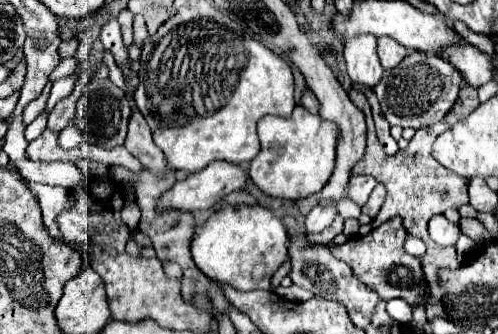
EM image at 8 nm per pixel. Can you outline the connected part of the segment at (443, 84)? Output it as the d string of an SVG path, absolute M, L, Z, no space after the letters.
M411 52L409 56L405 56L405 60L401 60L401 64L397 64L397 68L385 70L383 78L373 90L391 126L419 130L445 118L449 108L453 108L453 104L457 102L463 84L465 80L461 72L457 72L457 68L453 68L453 64L449 64L447 60L441 60L437 54Z

